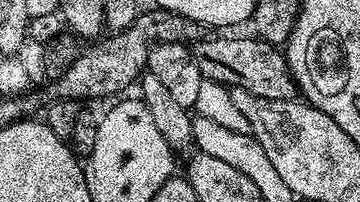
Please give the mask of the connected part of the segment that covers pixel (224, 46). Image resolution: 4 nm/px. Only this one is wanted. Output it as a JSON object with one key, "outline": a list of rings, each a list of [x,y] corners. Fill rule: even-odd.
{"outline":[[[219,37],[216,41],[199,42],[196,40],[193,56],[197,67],[206,80],[216,81],[231,89],[244,89],[261,99],[292,100],[296,96],[297,86],[291,75],[291,68],[287,66],[284,50],[270,45],[268,41],[251,37]]]}

